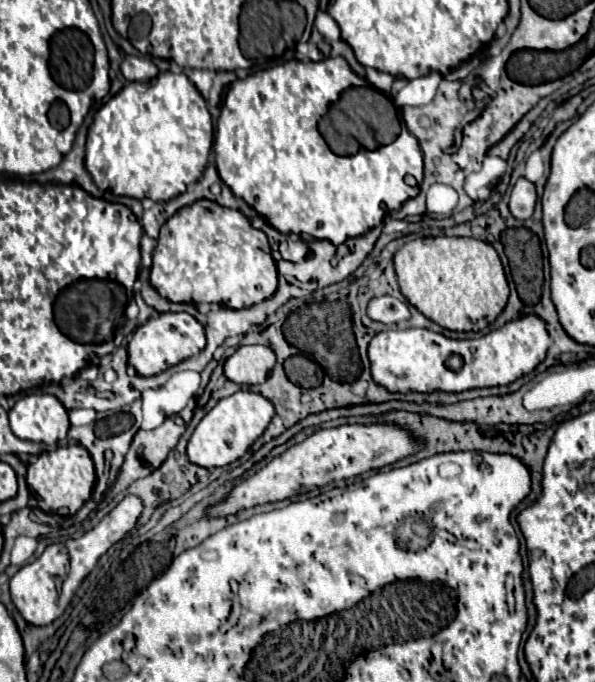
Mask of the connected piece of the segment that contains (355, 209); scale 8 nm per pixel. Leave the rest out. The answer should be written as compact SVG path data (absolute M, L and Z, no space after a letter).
M326 58L326 60L322 60L322 62L306 62L306 64L302 64L302 62L298 62L298 60L290 60L290 62L284 62L284 64L280 64L280 66L268 68L268 70L260 70L260 72L256 72L256 74L250 74L250 76L244 78L244 80L236 80L236 82L230 86L230 90L228 90L228 94L226 94L226 98L224 98L222 114L220 114L218 124L216 124L216 140L214 140L214 152L216 152L216 168L218 168L218 174L220 174L220 178L226 182L226 186L232 190L234 196L244 198L248 206L252 206L258 214L262 214L264 218L268 218L268 222L270 222L276 230L280 230L282 234L290 234L290 232L294 232L294 234L310 234L310 236L314 236L314 238L318 238L318 240L330 240L332 244L338 246L338 244L344 244L348 238L362 236L362 234L366 234L368 230L372 230L374 226L382 224L382 220L384 220L384 216L386 216L388 212L398 210L408 198L414 198L414 196L418 196L418 192L420 192L420 184L422 184L422 150L420 150L418 140L406 130L406 126L402 126L400 136L398 136L392 144L380 146L378 150L360 150L356 156L336 156L336 154L328 148L328 144L326 144L324 138L320 136L316 124L318 124L318 120L328 112L328 106L330 106L332 102L336 102L338 96L340 96L340 92L346 90L348 86L364 86L364 80L358 78L358 76L350 70L350 66L348 66L348 62L346 62L344 58Z

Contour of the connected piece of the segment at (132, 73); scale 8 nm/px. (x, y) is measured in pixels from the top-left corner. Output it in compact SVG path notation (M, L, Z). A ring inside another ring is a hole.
M125 55L124 62L120 66L122 74L126 80L130 82L144 82L144 80L152 80L158 74L156 64L151 58L144 55Z

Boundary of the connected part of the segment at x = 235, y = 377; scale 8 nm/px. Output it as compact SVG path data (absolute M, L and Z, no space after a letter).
M240 346L224 364L224 374L236 384L262 384L276 364L268 346Z

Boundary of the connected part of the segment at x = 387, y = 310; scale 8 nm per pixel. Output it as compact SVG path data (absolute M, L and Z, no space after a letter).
M382 296L382 298L370 300L368 316L372 320L382 322L382 324L400 324L400 322L406 322L410 318L410 310L398 298Z

